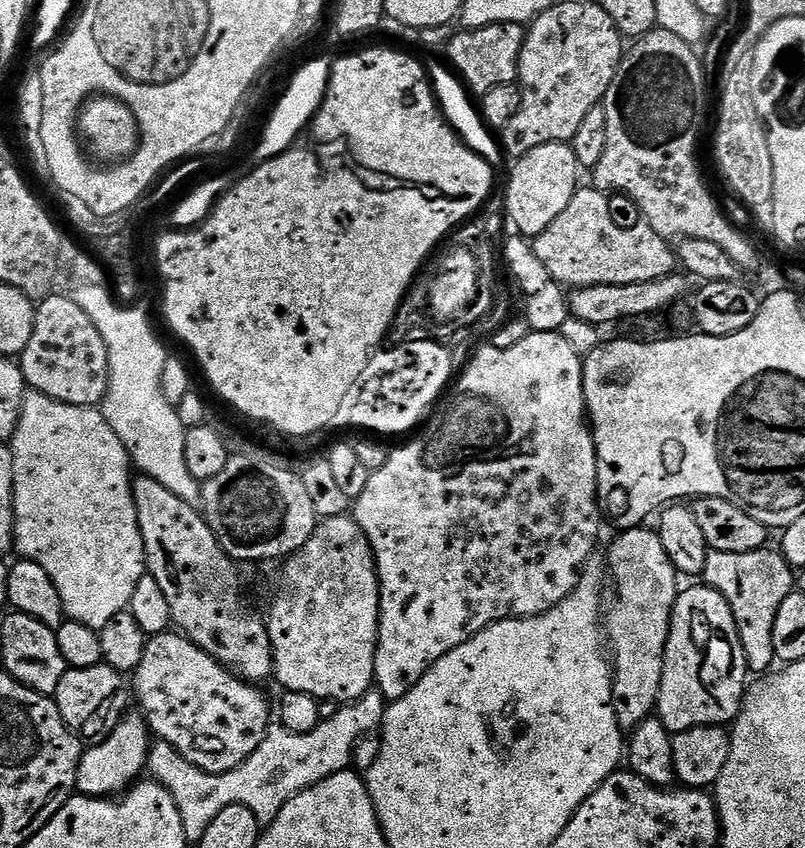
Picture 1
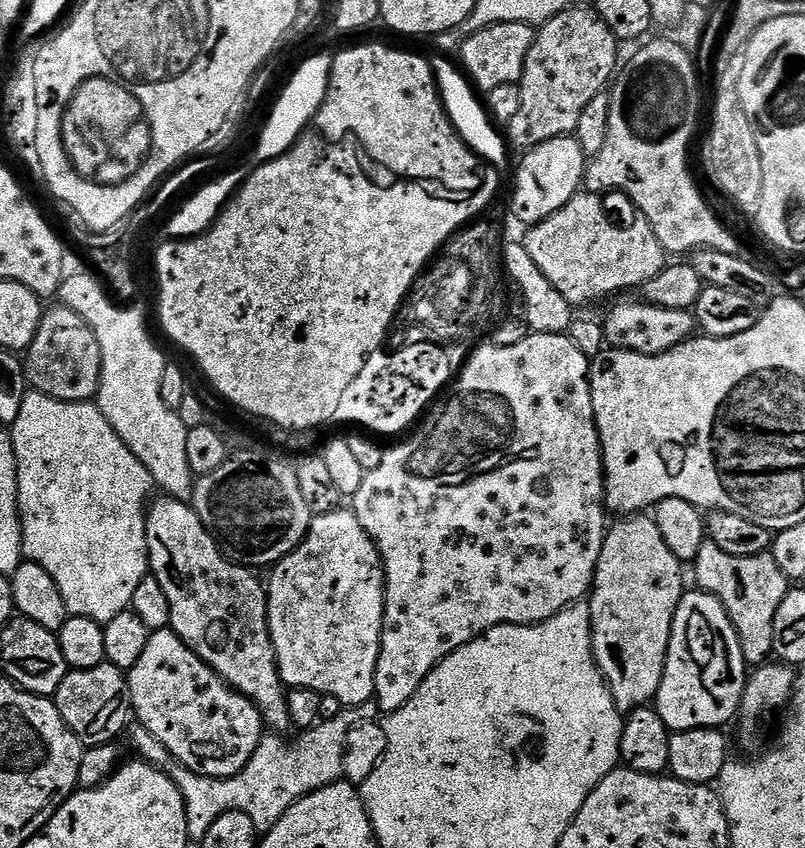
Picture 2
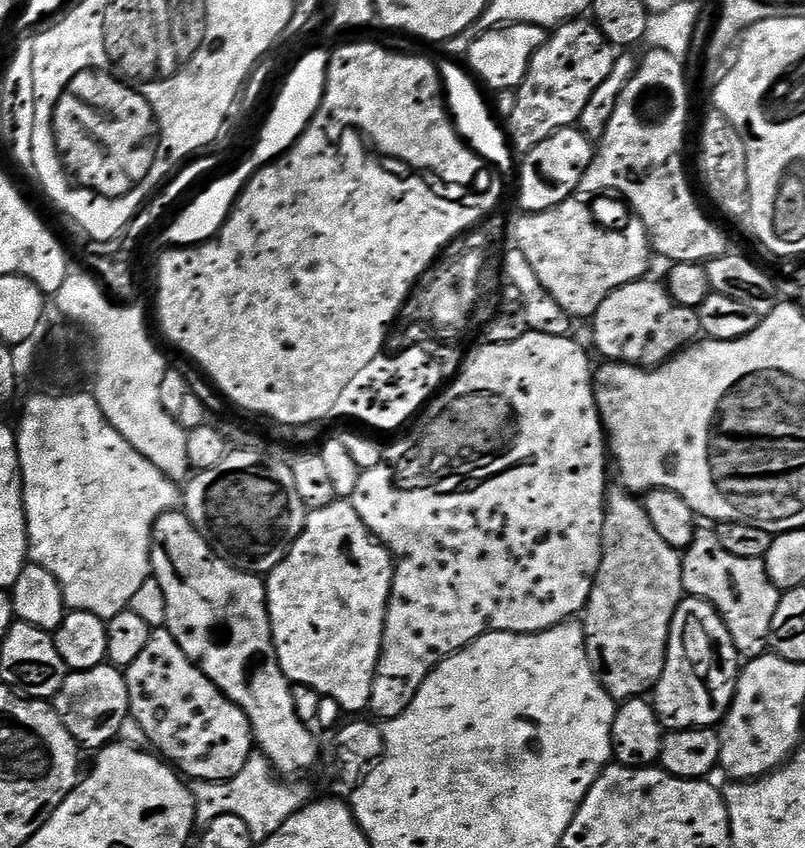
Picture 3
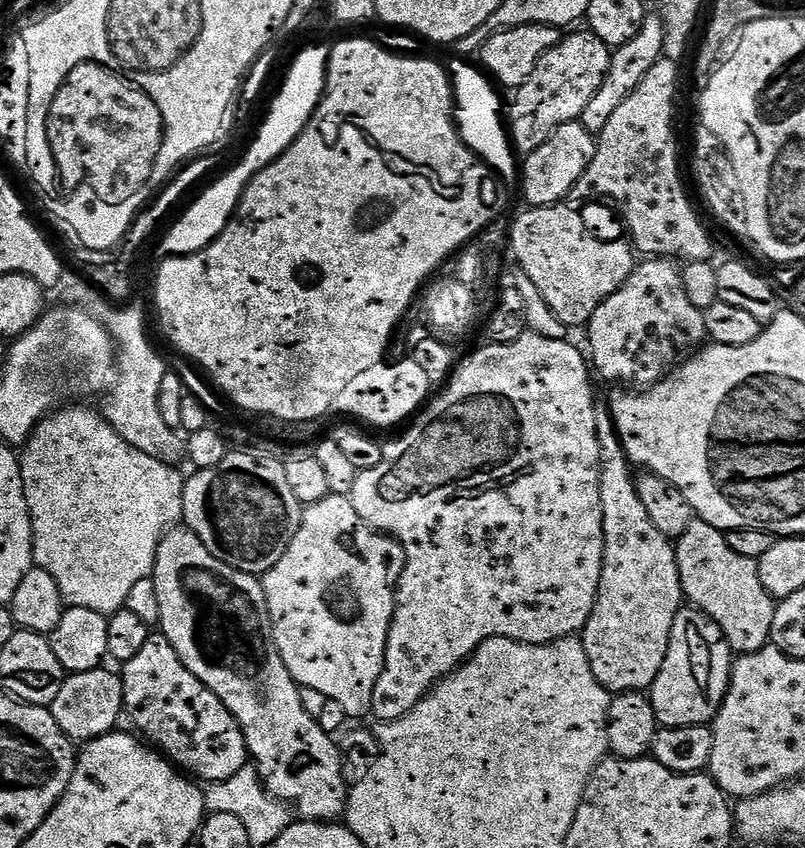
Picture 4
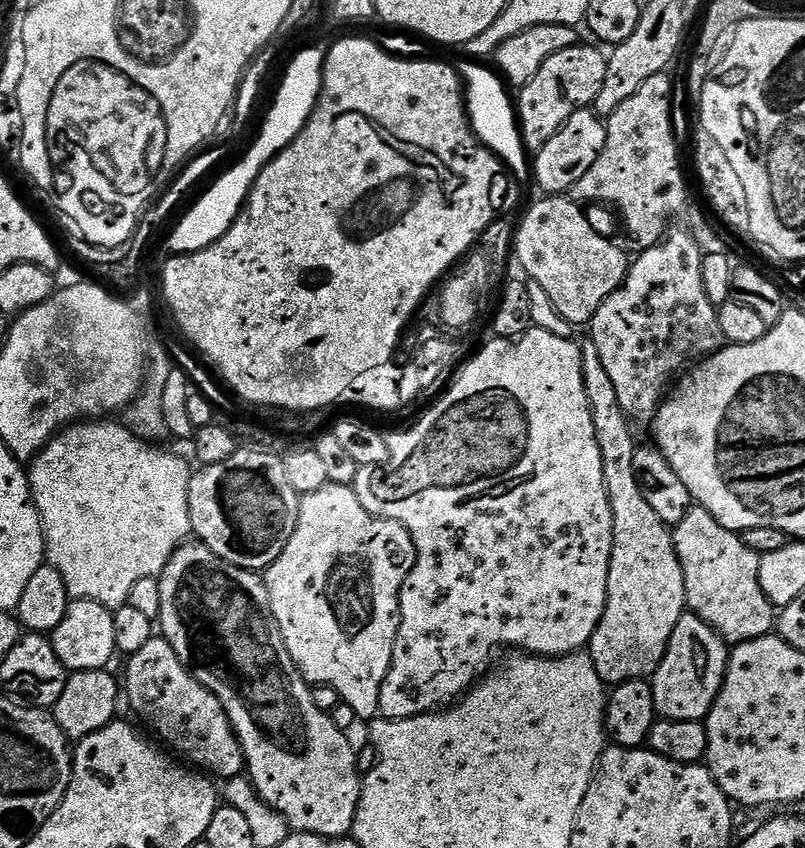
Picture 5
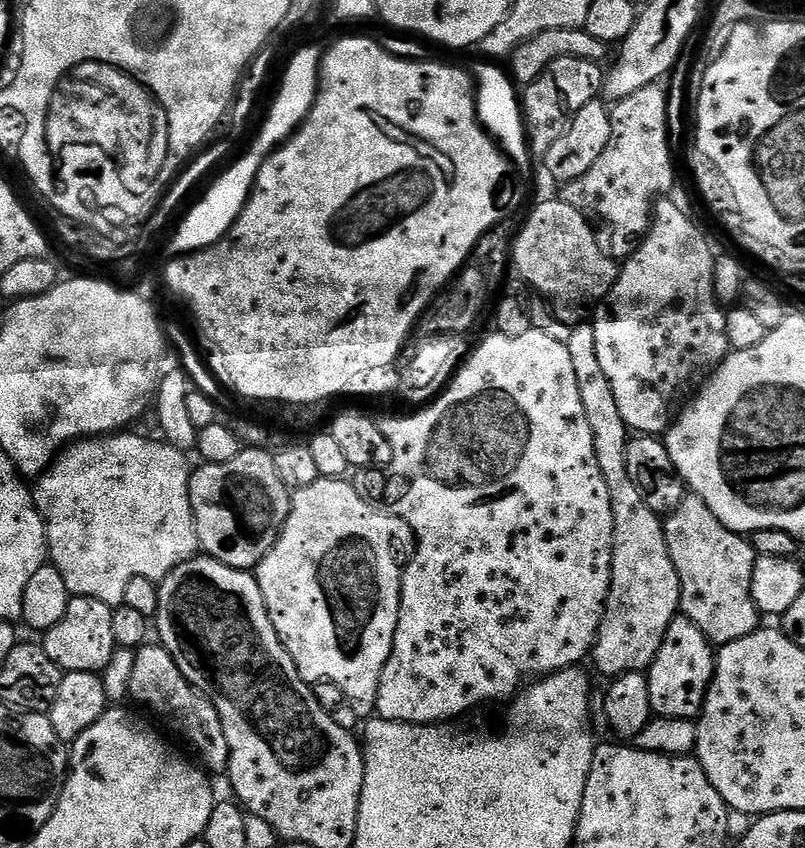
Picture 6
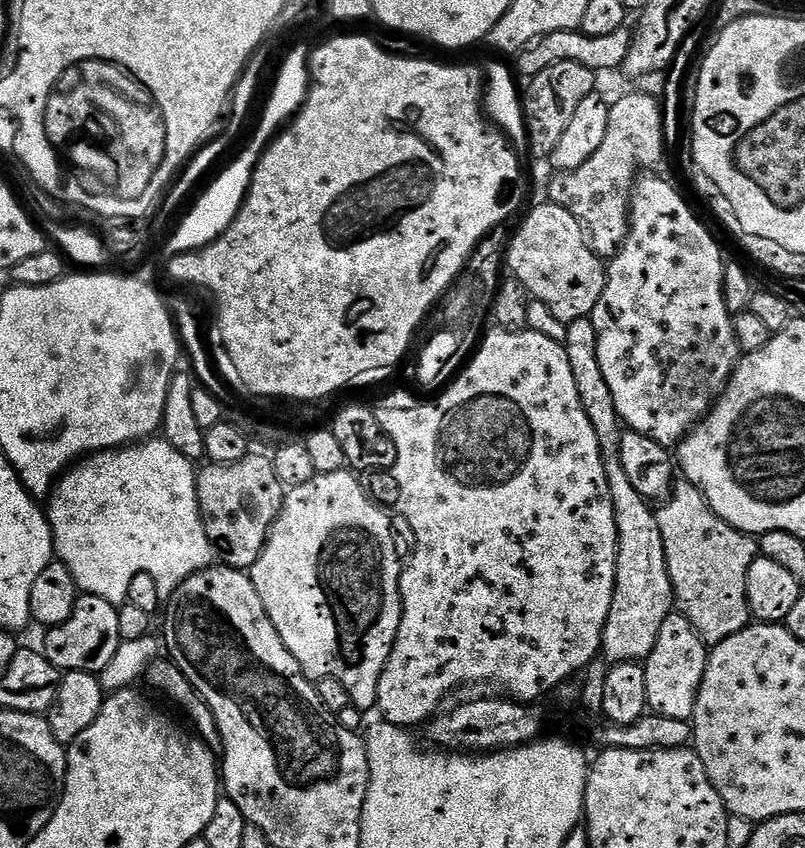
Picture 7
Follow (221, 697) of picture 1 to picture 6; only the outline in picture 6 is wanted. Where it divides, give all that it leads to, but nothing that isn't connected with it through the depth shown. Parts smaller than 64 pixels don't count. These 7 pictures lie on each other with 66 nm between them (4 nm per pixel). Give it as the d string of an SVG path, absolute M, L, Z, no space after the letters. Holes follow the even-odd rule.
M148 642L135 649L135 653L134 674L130 674L129 697L133 701L136 699L142 707L149 708L154 715L161 716L186 743L193 744L197 754L200 755L199 763L209 773L227 773L230 762L230 742L226 742L226 730L222 730L222 718L218 718L218 710L214 710L214 706L208 701L207 696L188 681L186 674L182 674L182 670L178 670L178 662L174 662L174 658L167 652L163 644Z

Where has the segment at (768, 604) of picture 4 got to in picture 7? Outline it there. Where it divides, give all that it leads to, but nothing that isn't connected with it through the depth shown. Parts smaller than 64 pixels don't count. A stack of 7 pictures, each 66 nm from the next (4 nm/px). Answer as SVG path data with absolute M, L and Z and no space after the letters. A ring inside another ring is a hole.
M687 482L673 487L671 495L655 509L658 530L662 530L662 546L666 550L666 570L670 570L675 611L681 612L694 630L709 646L721 644L726 638L748 627L753 614L746 598L746 574L758 555L757 537L730 526L708 505L708 499Z

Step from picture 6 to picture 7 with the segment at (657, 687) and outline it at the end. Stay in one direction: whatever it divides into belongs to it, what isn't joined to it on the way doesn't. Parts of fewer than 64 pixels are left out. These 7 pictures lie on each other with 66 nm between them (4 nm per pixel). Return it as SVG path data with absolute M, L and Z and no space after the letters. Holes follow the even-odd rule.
M673 610L666 622L662 622L662 630L658 630L654 650L650 650L647 660L643 661L646 698L649 709L655 715L691 721L698 690L702 686L702 674L706 674L709 651L709 645L702 642L694 626L690 626L681 612Z

